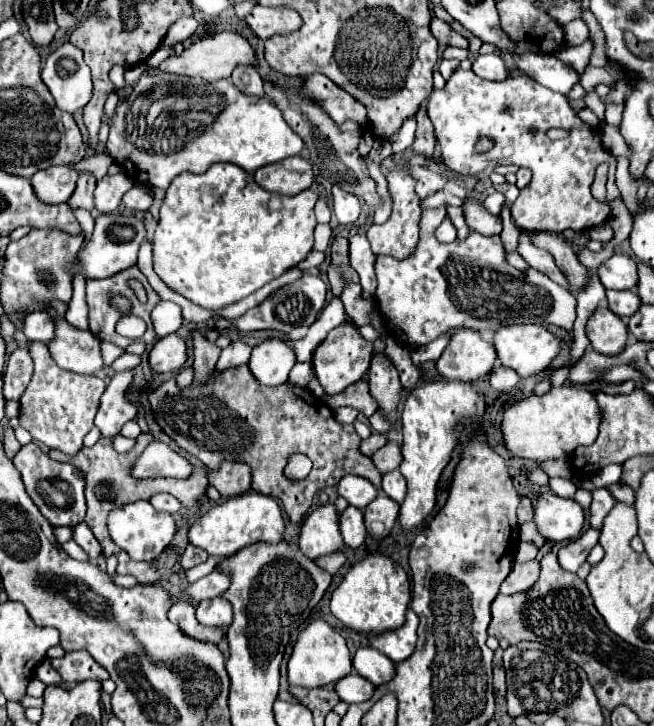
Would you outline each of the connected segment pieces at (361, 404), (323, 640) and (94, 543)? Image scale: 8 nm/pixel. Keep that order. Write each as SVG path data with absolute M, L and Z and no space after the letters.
M358 381L348 385L340 395L324 395L322 397L332 409L342 407L342 405L350 405L354 409L358 409L360 413L364 413L366 417L370 417L372 413L378 411L378 403L376 399L370 395L368 391L368 381Z
M316 619L300 631L292 657L288 661L288 683L290 685L298 685L306 689L326 687L346 677L350 671L352 671L352 655L346 647L346 641L324 619Z
M80 523L74 527L74 541L90 555L90 559L98 559L102 555L102 545L94 537L94 533L88 529L86 523Z

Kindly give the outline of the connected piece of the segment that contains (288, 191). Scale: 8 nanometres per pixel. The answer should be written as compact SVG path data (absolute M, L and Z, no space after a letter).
M302 157L284 159L266 167L260 167L254 173L254 181L264 191L276 191L280 195L296 195L308 189L314 181L312 163Z

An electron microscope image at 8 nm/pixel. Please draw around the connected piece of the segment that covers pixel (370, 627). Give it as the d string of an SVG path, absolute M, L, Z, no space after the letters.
M370 555L354 565L342 583L334 589L330 599L330 611L348 629L362 635L382 635L396 631L406 623L406 609L410 605L410 581L406 571L388 557Z

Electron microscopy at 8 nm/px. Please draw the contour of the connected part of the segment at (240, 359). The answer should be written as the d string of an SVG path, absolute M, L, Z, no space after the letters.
M232 341L230 347L222 349L222 355L220 355L218 363L216 363L216 371L226 371L226 369L230 369L230 367L238 367L238 365L248 363L250 351L252 351L252 349L250 349L246 343L242 343L242 341Z

